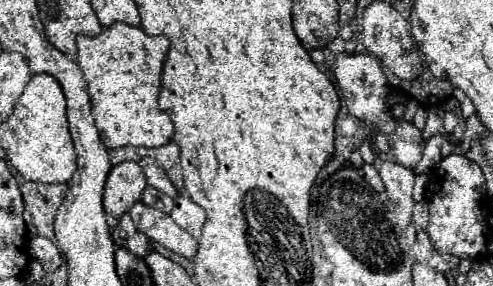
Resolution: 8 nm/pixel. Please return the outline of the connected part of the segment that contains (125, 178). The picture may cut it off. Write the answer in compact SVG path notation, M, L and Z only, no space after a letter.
M122 162L114 166L104 190L106 212L116 218L122 218L136 202L142 200L142 192L146 186L146 176L138 164Z

